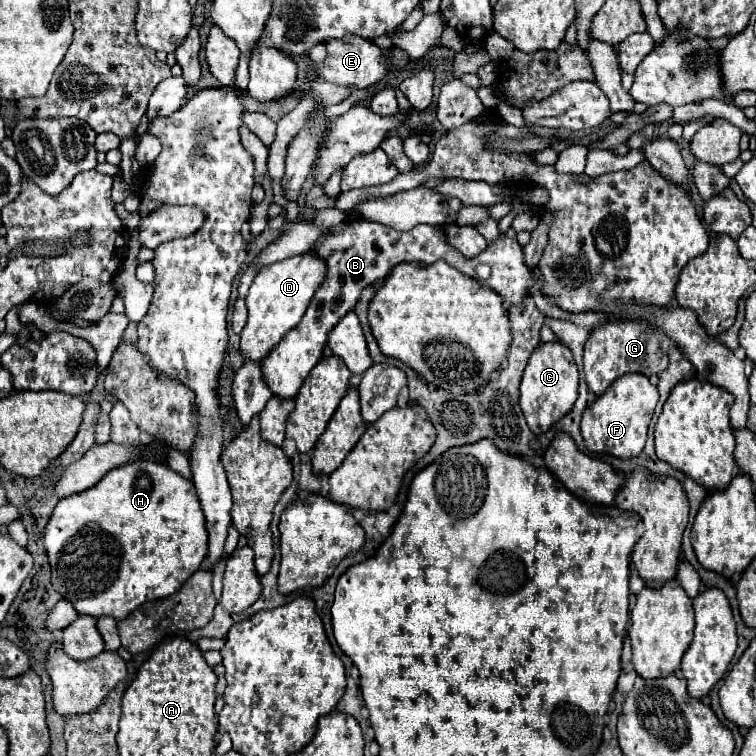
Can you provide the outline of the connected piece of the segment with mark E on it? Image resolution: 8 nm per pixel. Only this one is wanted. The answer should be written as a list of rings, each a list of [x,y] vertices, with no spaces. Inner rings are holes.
[[[349,36],[343,40],[325,40],[327,58],[319,64],[319,74],[325,82],[337,86],[349,86],[353,90],[369,88],[381,78],[385,78],[385,64],[381,64],[381,48],[377,48],[371,40]]]

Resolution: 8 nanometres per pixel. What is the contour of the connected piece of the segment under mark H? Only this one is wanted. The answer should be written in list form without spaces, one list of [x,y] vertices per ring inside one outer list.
[[[137,460],[107,472],[93,488],[61,498],[45,528],[45,548],[55,590],[79,614],[125,620],[137,606],[177,592],[207,556],[205,516],[191,480],[165,464]]]

